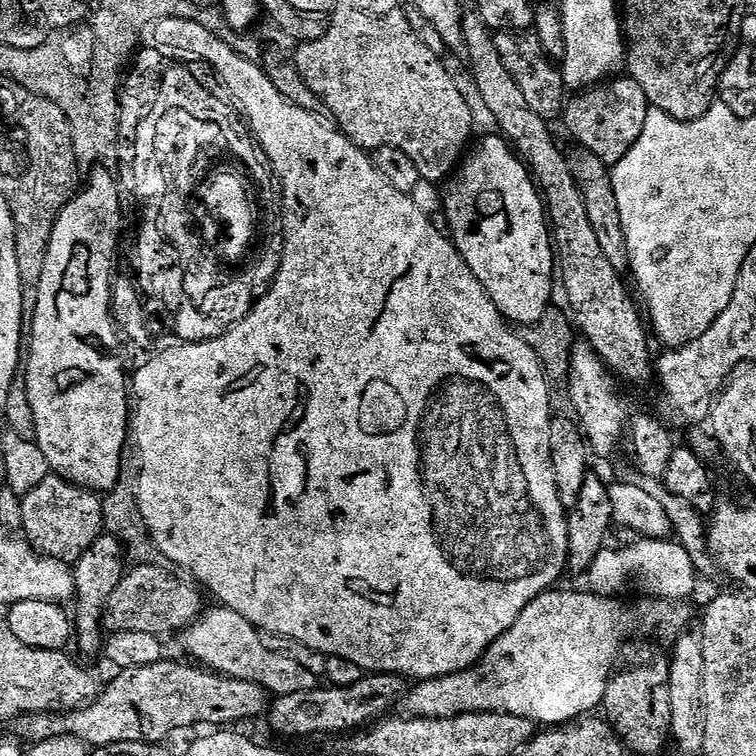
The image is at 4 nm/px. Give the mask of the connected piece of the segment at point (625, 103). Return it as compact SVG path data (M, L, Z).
M609 78L594 88L586 88L575 93L576 96L567 101L562 113L564 128L577 141L579 147L590 150L590 154L598 154L602 162L615 166L628 151L638 142L638 134L646 126L646 118L650 105L646 98L646 90L638 86L630 78Z

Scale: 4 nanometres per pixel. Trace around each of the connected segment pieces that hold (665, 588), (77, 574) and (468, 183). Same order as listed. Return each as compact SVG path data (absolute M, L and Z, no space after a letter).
M637 539L622 548L605 547L603 552L599 552L594 558L590 569L592 576L591 591L597 596L609 598L617 597L620 591L636 579L646 591L649 597L662 600L688 600L691 592L696 588L698 573L694 562L690 562L690 554L682 545L677 544L675 539L667 540L646 540Z
M101 534L94 542L94 546L90 546L90 550L86 550L82 554L82 558L77 560L71 569L72 584L76 588L76 616L74 612L74 632L80 636L80 648L84 652L99 653L102 648L102 627L101 618L104 613L104 604L110 598L115 588L122 582L126 573L126 561L124 547L120 543L119 538L112 537L107 534Z
M503 135L486 136L479 142L481 144L476 149L473 147L463 157L462 163L447 181L448 189L445 187L442 192L442 216L448 219L447 231L452 243L496 309L513 325L527 326L538 322L553 303L554 245L544 201L532 173Z

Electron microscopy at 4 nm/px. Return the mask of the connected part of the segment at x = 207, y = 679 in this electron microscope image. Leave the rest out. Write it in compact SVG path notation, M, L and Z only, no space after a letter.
M165 658L158 661L157 664L150 666L138 666L137 668L121 668L115 673L116 677L109 682L108 685L101 687L97 691L94 699L82 705L81 708L74 709L73 712L27 712L25 716L18 716L11 721L10 727L13 728L15 735L21 741L27 742L29 745L37 744L38 742L46 742L50 738L58 738L59 736L69 736L70 738L78 738L82 743L91 746L93 749L105 748L111 744L121 744L122 742L138 742L139 744L160 744L164 742L171 732L176 732L179 728L188 728L191 724L216 724L212 726L236 726L239 720L256 720L265 715L270 707L269 693L265 692L262 686L258 686L254 682L242 682L238 678L230 678L229 676L221 676L218 672L210 672L203 666L197 666L195 663L187 662L188 664L175 664L171 658Z

